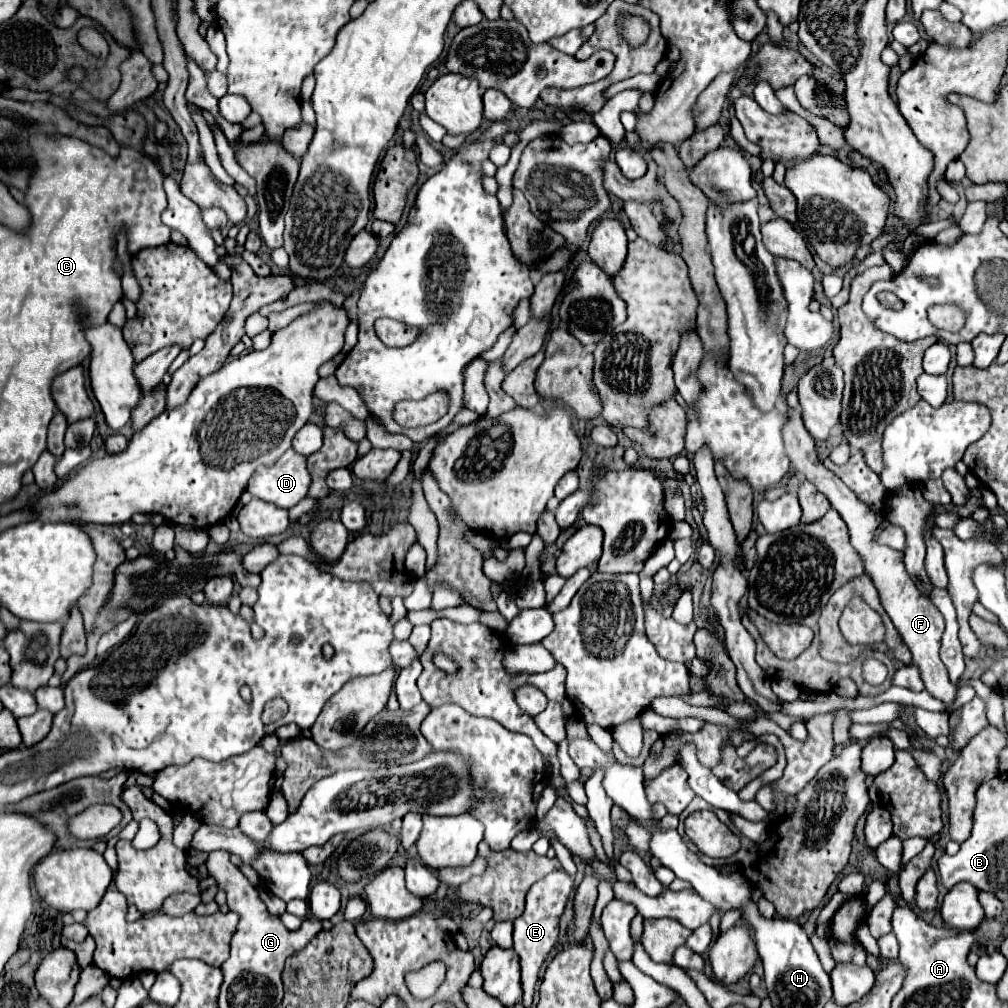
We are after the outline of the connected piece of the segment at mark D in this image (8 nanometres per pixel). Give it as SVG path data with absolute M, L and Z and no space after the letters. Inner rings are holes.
M289 449L273 467L259 467L249 479L247 491L257 499L291 509L307 495L309 485L311 475L307 469L307 457Z

